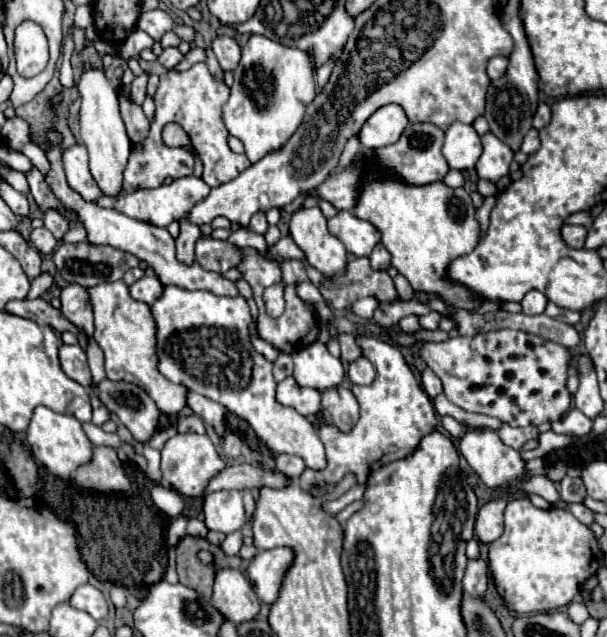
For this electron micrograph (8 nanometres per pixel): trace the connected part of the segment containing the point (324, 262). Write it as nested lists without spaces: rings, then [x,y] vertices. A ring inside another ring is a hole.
[[[300,207],[292,213],[290,235],[304,251],[308,263],[324,275],[340,275],[346,265],[344,245],[330,235],[320,207]]]

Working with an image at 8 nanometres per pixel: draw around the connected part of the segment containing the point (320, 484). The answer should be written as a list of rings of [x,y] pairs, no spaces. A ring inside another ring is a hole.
[[[364,333],[356,335],[356,343],[362,349],[362,355],[374,365],[376,379],[370,385],[352,385],[352,393],[360,403],[360,419],[348,433],[324,421],[316,425],[318,437],[326,447],[328,465],[322,471],[306,467],[298,477],[300,487],[314,497],[322,497],[334,491],[334,487],[348,473],[354,473],[358,483],[366,483],[372,471],[380,469],[388,461],[408,455],[420,443],[420,437],[424,437],[424,433],[430,433],[438,423],[430,397],[424,393],[422,385],[414,377],[396,345]]]

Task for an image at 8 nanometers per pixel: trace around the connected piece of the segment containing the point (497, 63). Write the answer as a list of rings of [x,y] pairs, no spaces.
[[[498,55],[498,57],[492,57],[492,59],[488,61],[486,73],[488,73],[488,77],[490,77],[492,81],[496,81],[496,77],[502,77],[502,73],[504,73],[506,67],[508,67],[508,59]]]

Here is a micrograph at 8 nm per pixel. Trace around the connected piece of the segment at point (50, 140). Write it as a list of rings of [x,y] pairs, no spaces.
[[[50,129],[46,133],[46,143],[48,143],[48,149],[44,151],[48,161],[50,161],[50,171],[46,173],[46,183],[48,183],[48,189],[56,195],[56,199],[62,203],[62,209],[70,211],[76,215],[76,219],[84,225],[86,233],[88,233],[88,241],[90,243],[102,243],[102,245],[112,245],[116,249],[124,249],[132,255],[136,255],[138,259],[146,261],[158,275],[158,279],[162,281],[162,285],[176,285],[180,289],[198,289],[198,291],[210,291],[214,295],[226,295],[226,297],[234,297],[238,295],[238,289],[232,281],[220,277],[220,273],[212,273],[212,271],[206,271],[202,269],[200,265],[180,265],[176,261],[176,249],[174,249],[174,239],[172,235],[168,233],[166,227],[158,227],[158,225],[152,225],[148,221],[138,221],[138,219],[132,219],[120,211],[114,211],[114,209],[104,209],[96,203],[88,203],[86,199],[82,199],[80,193],[76,193],[66,177],[64,177],[64,169],[62,169],[62,135],[56,131],[56,129]]]

